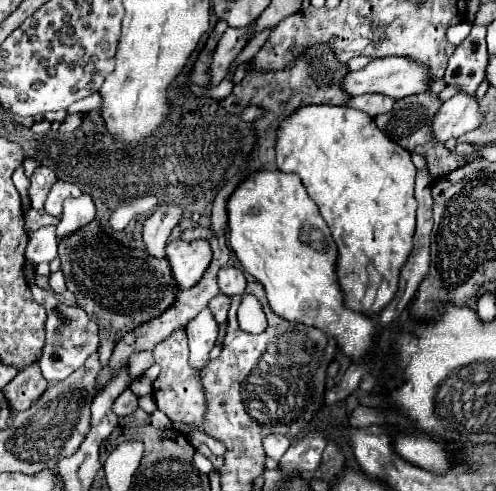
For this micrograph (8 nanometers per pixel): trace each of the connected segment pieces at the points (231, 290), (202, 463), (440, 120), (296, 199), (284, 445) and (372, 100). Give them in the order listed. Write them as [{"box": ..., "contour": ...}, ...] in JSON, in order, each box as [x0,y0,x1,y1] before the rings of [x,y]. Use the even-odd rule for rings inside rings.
[{"box":[218,267,246,297],"contour":[[[224,267],[218,273],[218,287],[220,287],[220,293],[224,293],[228,297],[244,295],[246,277],[238,267]]]},{"box":[192,453,214,475],"contour":[[[200,453],[194,454],[192,463],[194,463],[196,469],[198,469],[202,473],[206,473],[206,475],[214,471],[214,465],[212,465],[211,461],[204,455],[200,455]]]},{"box":[432,93,480,143],"contour":[[[458,93],[438,109],[432,121],[432,139],[446,143],[452,137],[460,137],[470,129],[476,129],[476,125],[480,125],[478,99]]]},{"box":[226,169,376,359],"contour":[[[278,169],[252,171],[230,195],[226,211],[230,249],[242,269],[264,285],[268,303],[276,315],[316,325],[324,333],[334,335],[338,347],[350,359],[372,351],[376,319],[344,307],[336,279],[338,249],[316,203],[304,191],[300,177]]]},{"box":[264,435,290,461],"contour":[[[268,435],[268,437],[264,437],[266,455],[276,459],[276,461],[286,453],[288,447],[290,447],[290,439],[288,437],[280,437],[280,435]]]},{"box":[346,95,394,119],"contour":[[[360,95],[360,97],[351,98],[346,105],[352,107],[352,109],[364,111],[364,113],[368,113],[374,119],[376,115],[392,111],[394,99],[388,99],[384,95]]]}]

